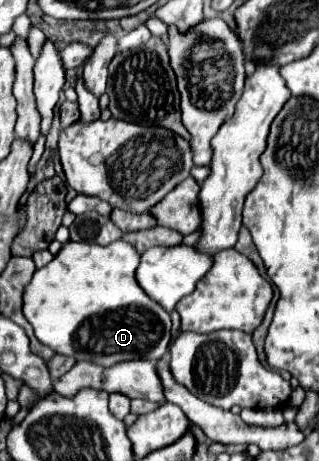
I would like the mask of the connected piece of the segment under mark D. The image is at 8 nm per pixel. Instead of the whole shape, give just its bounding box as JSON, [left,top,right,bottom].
[23,240,171,368]

